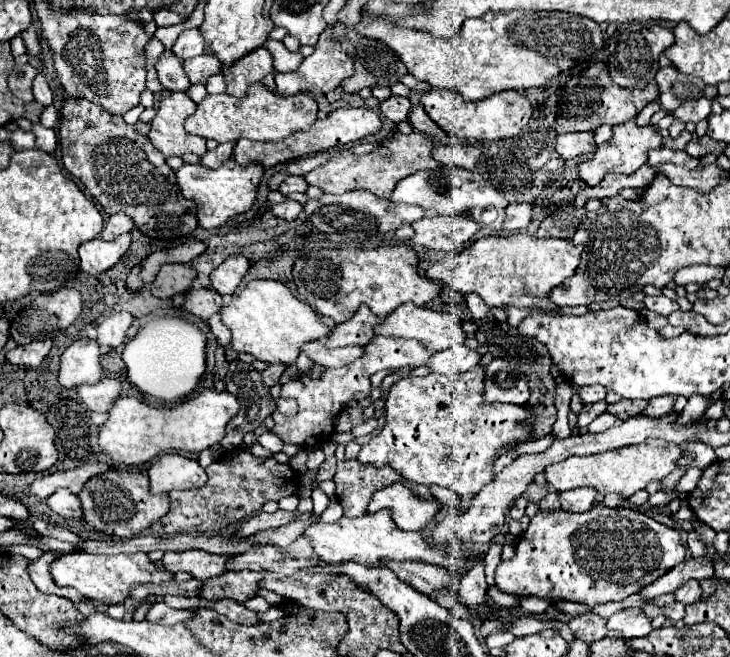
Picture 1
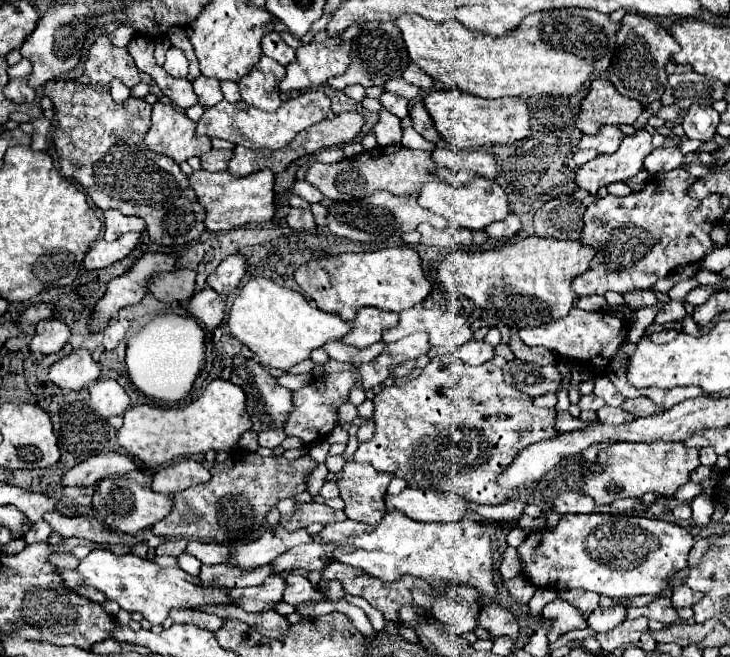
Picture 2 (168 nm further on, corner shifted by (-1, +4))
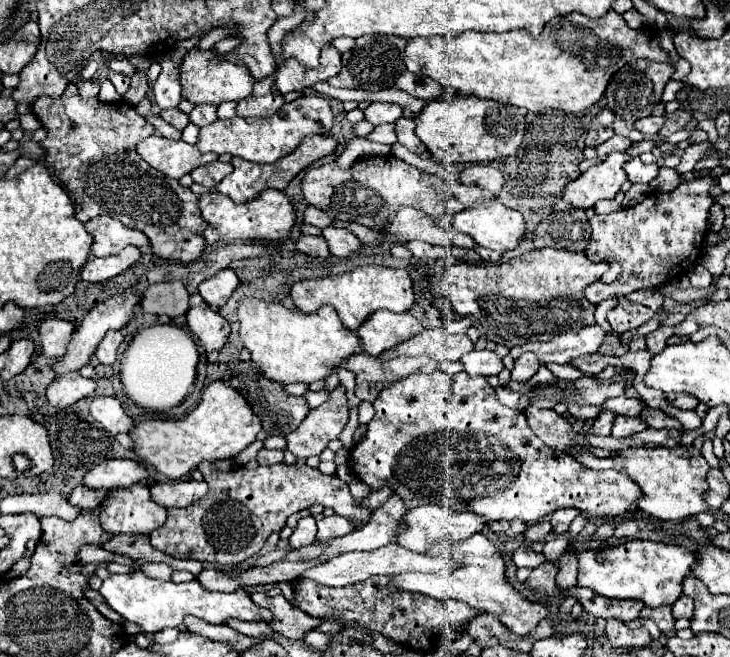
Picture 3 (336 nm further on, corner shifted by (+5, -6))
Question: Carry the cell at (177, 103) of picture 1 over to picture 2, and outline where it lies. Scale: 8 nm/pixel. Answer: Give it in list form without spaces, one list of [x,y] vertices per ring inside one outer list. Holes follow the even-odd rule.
[[[161,100],[153,104],[153,120],[145,144],[157,154],[173,158],[177,164],[211,150],[209,136],[195,136],[195,122],[187,114],[181,114],[175,104]]]

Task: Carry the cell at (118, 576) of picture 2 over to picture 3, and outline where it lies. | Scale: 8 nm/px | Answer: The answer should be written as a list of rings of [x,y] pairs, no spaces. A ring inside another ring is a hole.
[[[141,570],[135,574],[111,574],[101,590],[107,604],[119,612],[125,620],[139,624],[145,632],[161,632],[165,628],[179,628],[183,624],[185,616],[197,616],[205,622],[213,624],[225,624],[229,618],[239,620],[273,620],[273,614],[267,608],[257,606],[251,600],[249,590],[241,588],[237,592],[209,592],[205,590],[197,580],[189,584],[175,584],[175,582],[163,582],[155,578],[147,578]]]

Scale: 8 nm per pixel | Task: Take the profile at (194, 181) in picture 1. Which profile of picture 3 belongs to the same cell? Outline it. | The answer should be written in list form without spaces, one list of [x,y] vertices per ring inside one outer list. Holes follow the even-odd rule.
[[[265,190],[255,200],[245,204],[235,204],[229,196],[221,192],[209,192],[199,198],[199,208],[203,218],[209,222],[205,230],[207,244],[215,242],[237,242],[237,240],[287,240],[291,228],[297,220],[291,200],[281,190]]]

